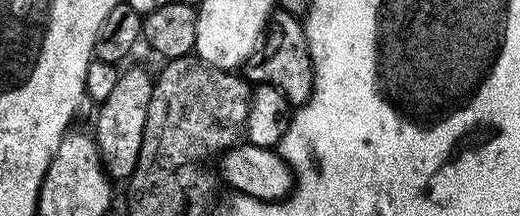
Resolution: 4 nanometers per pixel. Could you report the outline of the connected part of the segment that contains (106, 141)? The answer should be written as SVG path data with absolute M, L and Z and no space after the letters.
M151 78L146 83L116 83L115 90L108 99L101 102L98 131L95 136L98 159L105 176L114 183L127 182L134 174L140 157L140 147L143 145L144 123L147 122L148 103L152 91L155 90L156 79Z

